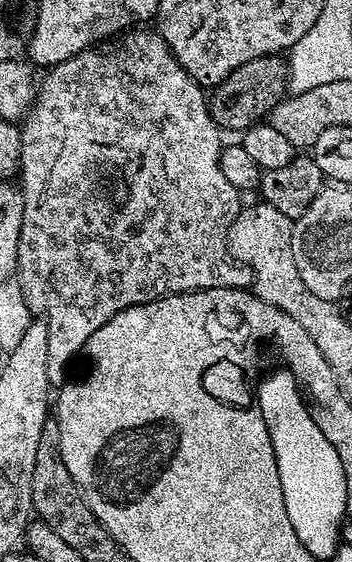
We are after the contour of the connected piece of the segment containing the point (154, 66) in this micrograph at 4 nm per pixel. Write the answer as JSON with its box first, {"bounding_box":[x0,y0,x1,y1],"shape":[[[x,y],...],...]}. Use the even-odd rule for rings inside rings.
{"bounding_box":[17,29,253,385],"shape":[[[129,29],[113,38],[105,39],[103,43],[97,43],[95,47],[87,47],[84,51],[80,51],[74,57],[70,57],[66,61],[62,61],[56,67],[47,68],[45,79],[39,80],[36,88],[36,97],[32,100],[31,107],[28,108],[27,115],[24,116],[19,124],[20,128],[20,165],[18,168],[18,187],[24,194],[24,212],[22,213],[21,236],[18,237],[17,247],[17,271],[18,281],[21,283],[21,296],[24,299],[25,306],[33,316],[42,318],[46,321],[46,373],[48,374],[49,384],[60,385],[65,382],[64,374],[68,371],[68,362],[75,355],[79,356],[84,349],[84,342],[94,333],[94,329],[102,329],[102,325],[106,325],[106,321],[110,321],[110,317],[114,317],[119,311],[130,309],[137,303],[149,303],[155,299],[165,299],[168,295],[180,295],[183,291],[205,291],[206,289],[218,289],[219,287],[238,287],[248,289],[253,286],[252,270],[243,265],[237,265],[232,257],[232,252],[228,250],[228,234],[230,233],[230,225],[234,225],[236,214],[242,206],[242,195],[234,189],[234,185],[230,185],[230,181],[226,181],[226,177],[222,174],[222,165],[220,164],[220,153],[222,150],[222,142],[220,136],[222,130],[212,119],[209,111],[209,96],[206,94],[205,88],[195,83],[190,77],[190,73],[186,73],[186,69],[182,69],[182,65],[178,65],[178,61],[170,53],[170,49],[166,45],[166,41],[160,36],[159,31],[155,29]]]}

